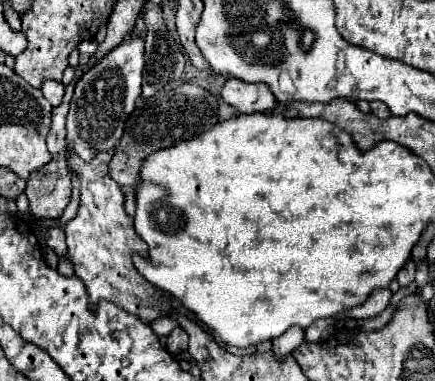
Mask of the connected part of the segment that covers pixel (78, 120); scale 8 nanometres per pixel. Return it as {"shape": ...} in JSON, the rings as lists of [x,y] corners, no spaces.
{"shape":[[[125,39],[113,51],[109,51],[97,65],[87,69],[75,85],[71,109],[67,115],[67,145],[83,161],[91,161],[101,151],[115,149],[121,139],[125,121],[135,109],[135,101],[141,95],[141,73],[145,67],[145,39]]]}

